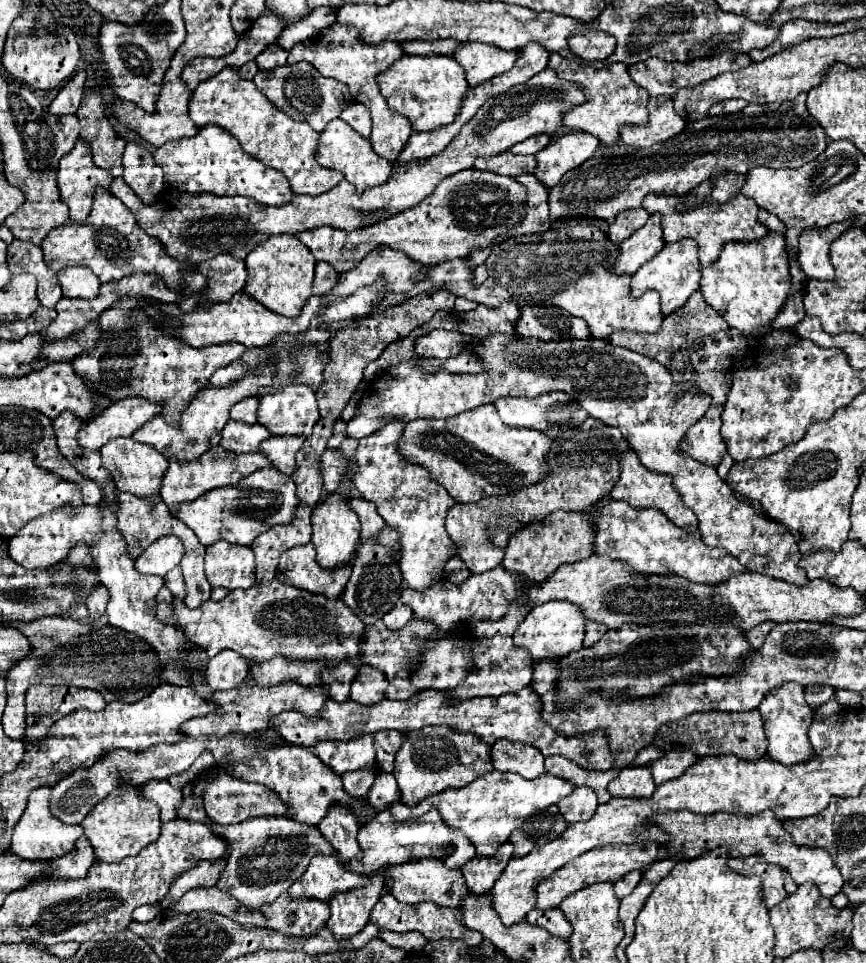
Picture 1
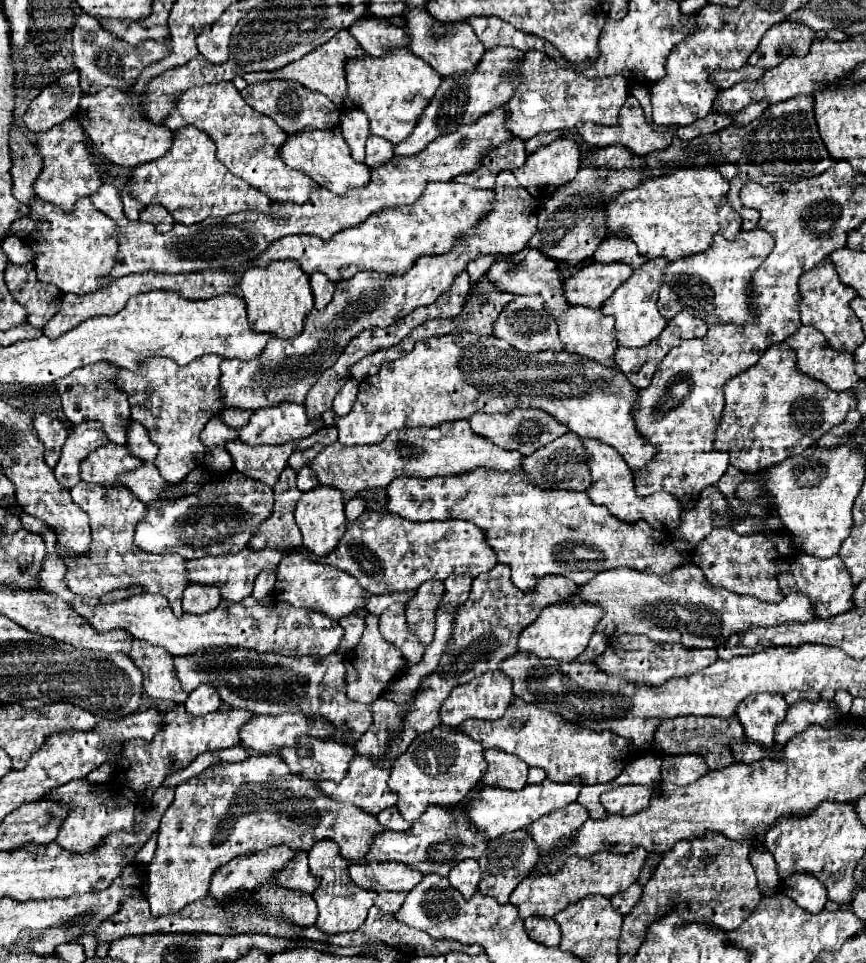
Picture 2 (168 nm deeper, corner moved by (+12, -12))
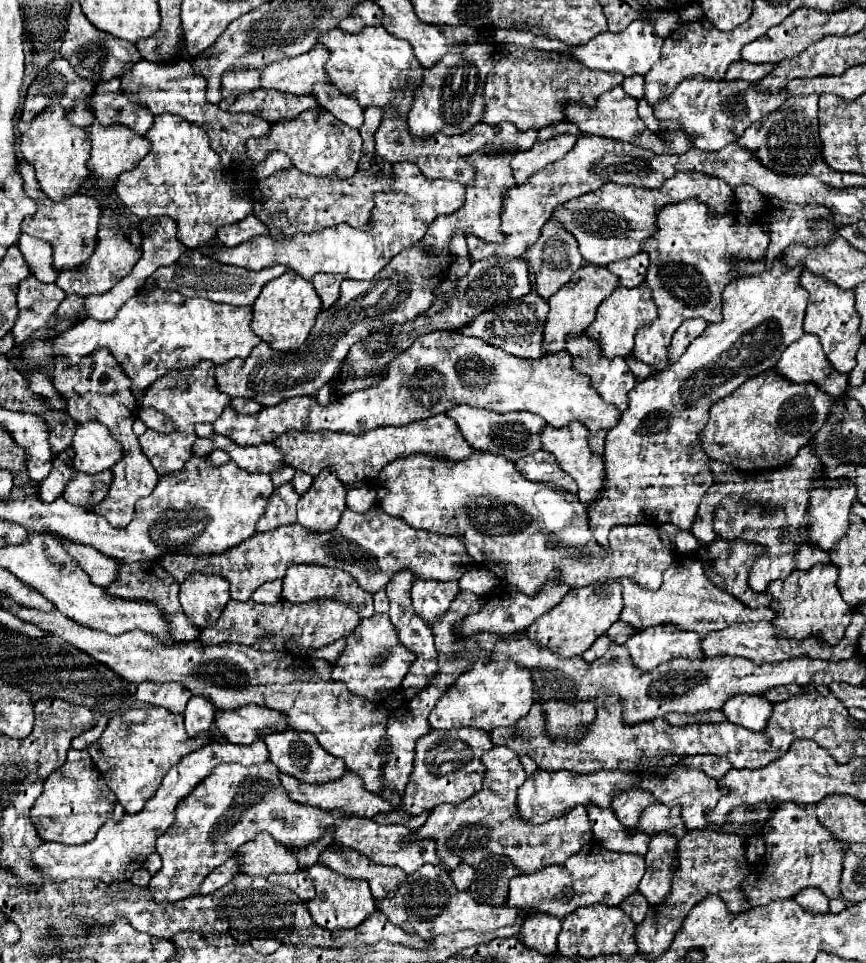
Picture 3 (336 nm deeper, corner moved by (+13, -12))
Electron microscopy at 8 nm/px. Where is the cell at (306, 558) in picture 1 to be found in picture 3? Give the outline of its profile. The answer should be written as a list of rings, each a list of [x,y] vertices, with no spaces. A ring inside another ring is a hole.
[[[319,565],[289,567],[289,571],[283,579],[283,599],[289,603],[307,603],[313,599],[337,599],[337,601],[353,607],[363,619],[373,615],[373,597],[367,591],[363,591],[347,571],[333,569],[333,567],[319,567]]]

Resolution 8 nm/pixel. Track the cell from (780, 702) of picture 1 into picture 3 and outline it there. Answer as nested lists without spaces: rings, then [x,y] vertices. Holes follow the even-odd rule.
[[[735,695],[723,705],[721,711],[731,723],[751,731],[761,731],[763,727],[767,727],[771,707],[773,703],[759,695]]]

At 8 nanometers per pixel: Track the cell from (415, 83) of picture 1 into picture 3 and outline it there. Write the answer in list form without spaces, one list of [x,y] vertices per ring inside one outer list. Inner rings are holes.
[[[383,25],[365,27],[365,31],[359,33],[347,33],[337,29],[323,31],[319,35],[319,41],[329,49],[329,61],[325,65],[325,71],[329,75],[329,81],[339,87],[345,95],[351,95],[359,101],[359,105],[365,107],[381,107],[395,105],[401,117],[407,117],[407,111],[411,107],[411,95],[415,95],[415,87],[423,75],[423,67],[413,55],[413,49],[407,41],[397,39],[395,35],[387,33]]]

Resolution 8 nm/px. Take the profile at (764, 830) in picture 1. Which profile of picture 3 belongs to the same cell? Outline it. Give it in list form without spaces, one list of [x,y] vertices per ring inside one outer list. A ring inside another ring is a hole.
[[[803,889],[799,895],[795,895],[795,901],[809,913],[827,913],[829,911],[829,899],[815,889]]]

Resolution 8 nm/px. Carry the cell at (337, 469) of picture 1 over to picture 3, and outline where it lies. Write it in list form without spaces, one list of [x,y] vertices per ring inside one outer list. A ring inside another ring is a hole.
[[[297,471],[295,477],[293,477],[293,481],[291,481],[291,485],[295,487],[295,491],[297,491],[299,495],[303,495],[303,493],[311,487],[311,483],[313,483],[313,477],[307,475],[307,473],[303,473],[303,471]]]

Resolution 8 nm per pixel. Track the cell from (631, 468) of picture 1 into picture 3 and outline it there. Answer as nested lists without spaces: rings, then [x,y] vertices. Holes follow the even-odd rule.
[[[579,421],[569,423],[569,425],[561,427],[561,429],[545,425],[543,431],[541,431],[541,445],[543,445],[545,451],[553,453],[555,459],[557,459],[557,463],[559,463],[559,467],[577,481],[577,485],[579,485],[577,497],[581,499],[581,503],[593,505],[595,497],[597,497],[597,493],[599,493],[599,489],[601,489],[601,485],[605,481],[605,467],[603,467],[603,457],[595,457],[589,451],[587,435],[589,435],[587,427],[583,423],[579,423]]]

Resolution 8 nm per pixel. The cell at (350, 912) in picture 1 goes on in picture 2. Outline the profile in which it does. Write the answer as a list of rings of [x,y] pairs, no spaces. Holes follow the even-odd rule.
[[[322,839],[320,843],[314,843],[314,847],[308,851],[310,859],[310,871],[312,875],[320,877],[320,887],[312,893],[316,905],[318,905],[318,921],[316,929],[320,929],[326,935],[338,935],[338,933],[348,933],[356,931],[368,915],[368,909],[374,905],[374,891],[366,891],[358,887],[350,875],[348,875],[348,861],[342,857],[338,843],[332,839]]]

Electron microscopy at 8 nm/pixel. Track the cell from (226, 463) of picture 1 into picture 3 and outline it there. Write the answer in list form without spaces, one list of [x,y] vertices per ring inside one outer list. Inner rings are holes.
[[[75,471],[63,491],[63,497],[77,507],[97,505],[105,497],[109,485],[111,485],[111,471],[101,471],[99,475],[87,475]]]

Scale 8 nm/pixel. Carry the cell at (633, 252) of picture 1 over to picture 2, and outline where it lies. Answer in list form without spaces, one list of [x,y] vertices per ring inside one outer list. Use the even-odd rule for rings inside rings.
[[[592,261],[592,263],[584,265],[582,269],[578,269],[572,277],[566,279],[566,299],[572,305],[600,307],[616,291],[616,287],[620,287],[632,275],[632,271],[634,269],[628,267],[628,263],[598,263],[598,261]]]

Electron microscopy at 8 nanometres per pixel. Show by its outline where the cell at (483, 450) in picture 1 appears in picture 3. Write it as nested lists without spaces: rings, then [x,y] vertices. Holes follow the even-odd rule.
[[[435,415],[403,427],[375,427],[363,435],[351,435],[345,431],[287,431],[285,435],[279,435],[273,445],[283,453],[283,463],[313,477],[325,467],[335,467],[339,479],[347,487],[369,483],[383,469],[383,465],[417,451],[443,455],[445,459],[465,459],[473,451],[467,441],[463,441],[455,421],[447,415]]]

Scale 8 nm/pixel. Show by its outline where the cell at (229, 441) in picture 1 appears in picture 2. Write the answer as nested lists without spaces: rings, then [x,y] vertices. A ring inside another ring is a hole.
[[[212,419],[212,423],[208,423],[208,427],[204,427],[202,431],[202,439],[206,447],[214,449],[214,447],[226,447],[226,443],[238,439],[238,433],[232,431],[230,427],[224,427],[222,419]]]

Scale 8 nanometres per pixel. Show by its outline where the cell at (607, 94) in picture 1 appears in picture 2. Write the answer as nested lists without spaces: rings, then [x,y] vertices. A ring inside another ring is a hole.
[[[540,51],[526,53],[520,73],[524,79],[514,97],[506,103],[506,109],[510,111],[508,129],[524,141],[542,131],[578,133],[576,125],[586,121],[598,125],[616,125],[620,109],[628,99],[628,83],[624,77],[612,75],[608,79],[586,79],[574,69],[558,67]]]

